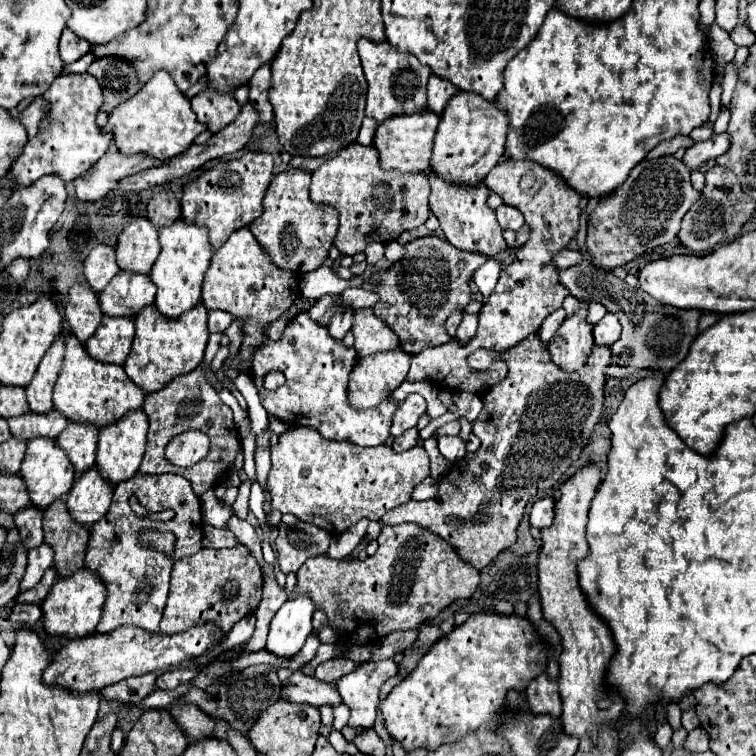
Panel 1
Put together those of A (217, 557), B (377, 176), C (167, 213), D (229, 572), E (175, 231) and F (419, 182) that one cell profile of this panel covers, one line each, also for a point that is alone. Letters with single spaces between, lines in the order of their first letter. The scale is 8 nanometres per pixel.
A D
B F
C
E

